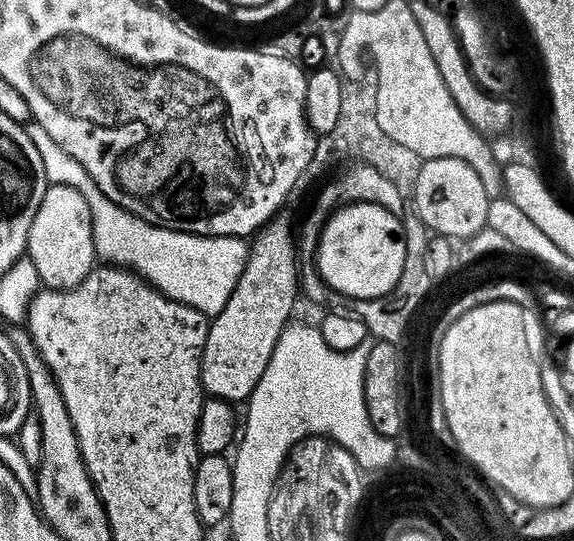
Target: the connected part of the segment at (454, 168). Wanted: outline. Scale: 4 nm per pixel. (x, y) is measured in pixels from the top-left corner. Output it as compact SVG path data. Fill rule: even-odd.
M432 158L423 160L412 204L431 234L449 239L467 239L487 228L490 199L479 175L462 159Z

